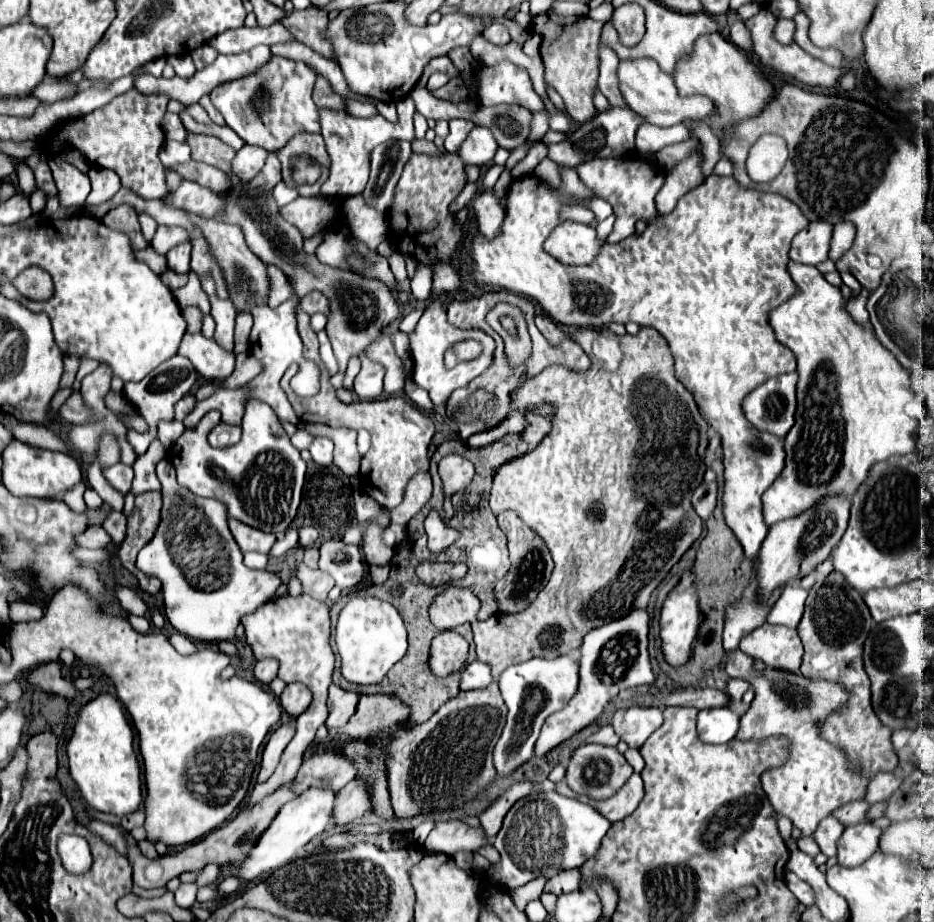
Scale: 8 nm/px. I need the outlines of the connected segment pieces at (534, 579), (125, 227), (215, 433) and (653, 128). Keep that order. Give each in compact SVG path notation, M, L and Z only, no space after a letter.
M505 511L497 517L499 527L503 529L503 533L509 539L509 559L511 559L511 569L509 573L499 579L495 583L495 599L497 599L497 607L501 613L519 613L523 609L527 609L531 605L531 601L535 601L537 593L543 589L543 585L549 581L551 571L553 571L553 559L551 553L547 549L547 545L541 541L539 535L535 535L531 529L527 529L527 525L523 521L519 521L519 517L513 511Z
M119 205L119 207L111 209L111 211L103 217L103 223L107 223L107 227L111 227L111 229L117 229L117 231L123 231L125 235L129 235L131 247L133 247L135 251L147 247L147 241L143 239L143 233L141 233L141 227L139 227L137 211L135 211L133 207L129 207L129 205Z
M219 423L211 433L209 433L209 443L213 447L227 447L227 445L235 445L239 443L239 435L241 427L233 427L233 425L225 425Z
M643 123L637 131L635 145L641 153L659 153L663 147L685 139L687 139L687 127L681 123L673 127L657 127L657 125Z

